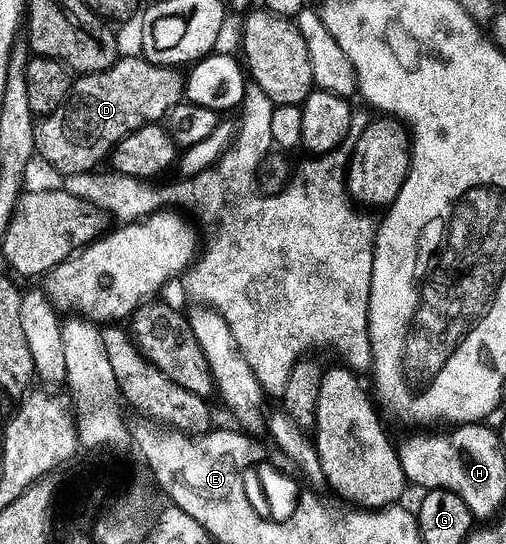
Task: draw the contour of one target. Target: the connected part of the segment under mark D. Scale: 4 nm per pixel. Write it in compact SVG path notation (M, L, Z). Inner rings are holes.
M123 56L122 58L119 58L117 64L111 67L110 70L106 70L100 74L84 75L80 78L77 78L71 86L69 99L66 100L65 104L58 108L56 112L51 113L47 117L41 117L35 122L34 141L36 155L40 159L42 157L52 168L56 169L60 173L59 176L62 176L63 178L72 175L95 172L101 166L99 164L103 160L105 162L112 155L117 143L130 136L130 134L138 131L140 128L163 122L171 110L183 103L185 100L186 77L184 73L181 74L180 72L182 71L178 70L177 68L171 66L161 66L154 61L151 61L150 63L140 57Z

